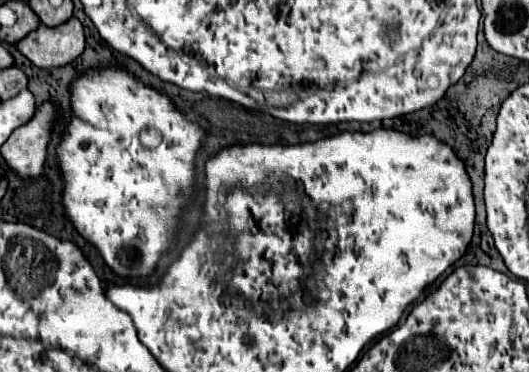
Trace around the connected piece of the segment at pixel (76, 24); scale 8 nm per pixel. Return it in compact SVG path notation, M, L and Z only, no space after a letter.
M70 18L60 26L40 24L34 32L22 38L16 48L40 68L56 68L74 62L84 52L84 28L78 18Z

